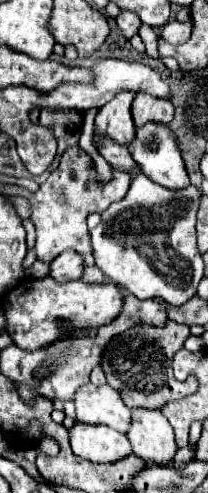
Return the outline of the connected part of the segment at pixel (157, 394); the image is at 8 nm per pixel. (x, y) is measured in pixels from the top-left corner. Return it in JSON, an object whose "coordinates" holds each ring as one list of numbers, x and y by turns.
{"coordinates":[[169,321,167,327,133,327,119,335,105,349,105,361,101,363,107,383,121,395,127,407,143,407,143,409,163,409,169,401,187,397,191,387,173,377,171,361,173,355,183,347,189,337,189,327]]}

